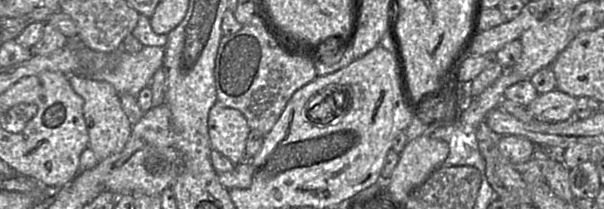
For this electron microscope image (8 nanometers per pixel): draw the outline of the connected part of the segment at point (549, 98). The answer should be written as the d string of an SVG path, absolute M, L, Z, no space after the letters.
M556 89L539 95L527 110L540 122L556 123L573 118L576 103L577 98Z

